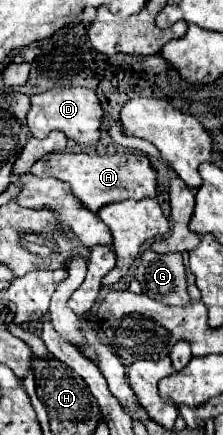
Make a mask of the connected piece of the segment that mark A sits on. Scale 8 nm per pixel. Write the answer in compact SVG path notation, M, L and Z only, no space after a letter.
M52 153L42 157L30 171L38 177L56 177L66 181L72 187L72 193L96 213L104 205L120 203L126 199L146 199L156 197L156 169L150 165L148 157L134 153L116 153L116 155L88 155L88 153Z

